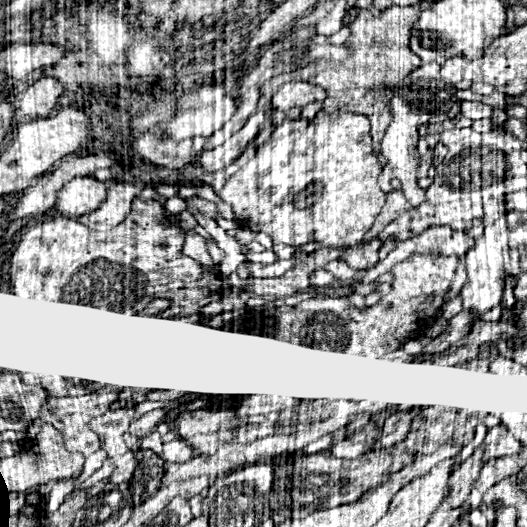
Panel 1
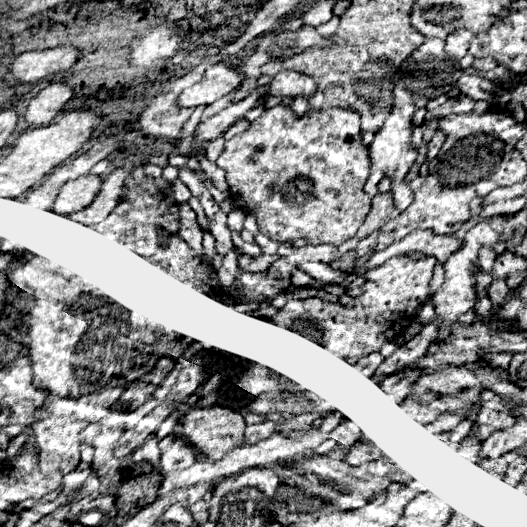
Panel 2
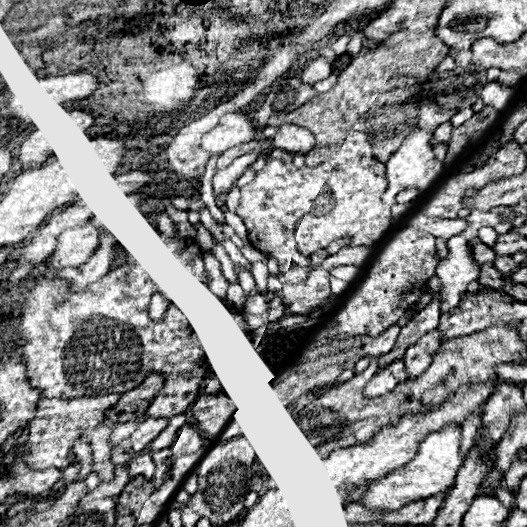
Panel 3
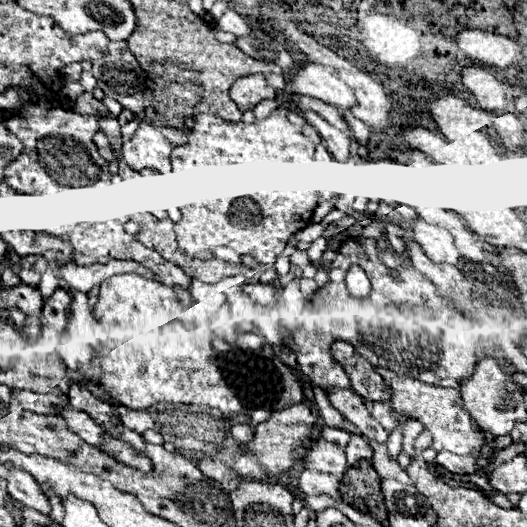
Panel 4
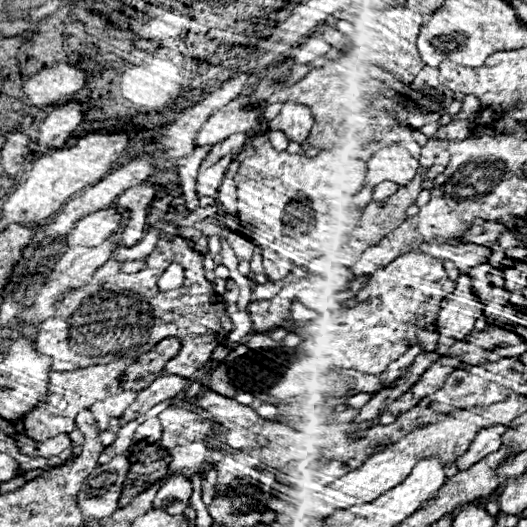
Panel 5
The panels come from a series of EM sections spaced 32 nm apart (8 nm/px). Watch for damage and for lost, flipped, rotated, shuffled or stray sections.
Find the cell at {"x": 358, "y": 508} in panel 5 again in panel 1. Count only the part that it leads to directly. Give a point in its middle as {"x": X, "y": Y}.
{"x": 411, "y": 508}

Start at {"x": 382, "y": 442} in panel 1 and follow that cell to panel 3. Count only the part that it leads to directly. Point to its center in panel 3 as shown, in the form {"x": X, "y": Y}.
{"x": 419, "y": 356}

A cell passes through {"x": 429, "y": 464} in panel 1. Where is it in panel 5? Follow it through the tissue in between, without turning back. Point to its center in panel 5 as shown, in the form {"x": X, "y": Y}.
{"x": 450, "y": 437}

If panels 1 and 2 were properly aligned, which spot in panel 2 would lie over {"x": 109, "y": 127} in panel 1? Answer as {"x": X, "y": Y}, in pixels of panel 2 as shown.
{"x": 110, "y": 119}

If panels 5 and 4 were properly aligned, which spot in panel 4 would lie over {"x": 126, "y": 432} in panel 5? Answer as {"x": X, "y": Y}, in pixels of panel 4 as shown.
{"x": 382, "y": 453}

